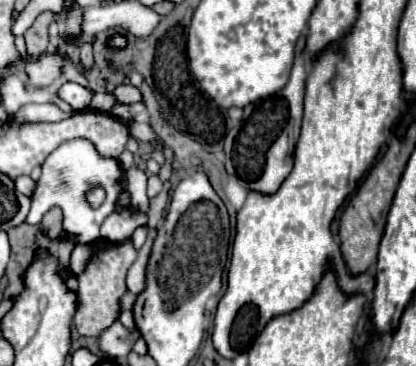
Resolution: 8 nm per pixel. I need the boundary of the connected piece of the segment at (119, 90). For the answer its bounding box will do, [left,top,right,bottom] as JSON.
[111,85,141,103]

